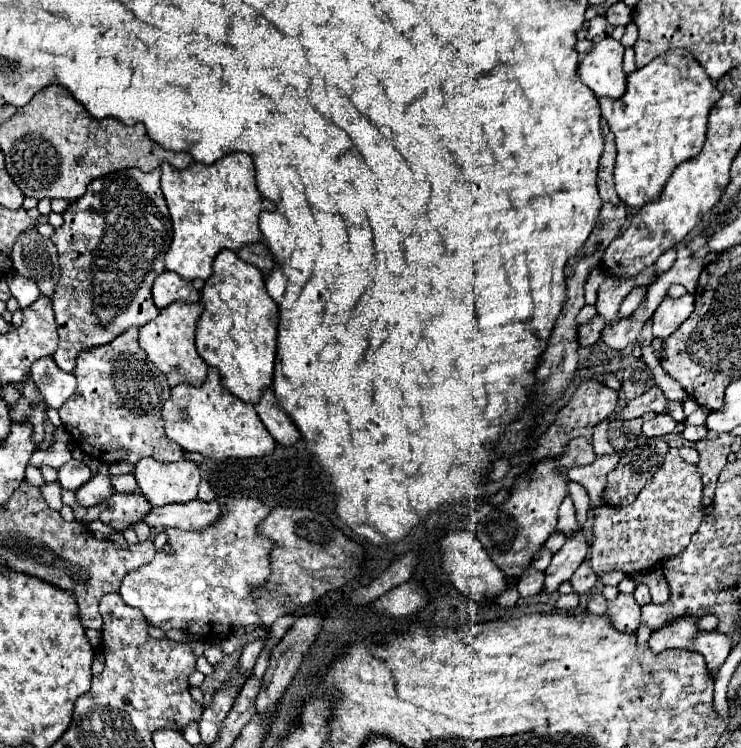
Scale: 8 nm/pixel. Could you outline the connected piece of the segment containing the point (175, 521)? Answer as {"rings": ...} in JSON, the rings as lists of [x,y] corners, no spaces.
{"rings":[[[193,500],[187,504],[167,504],[151,508],[145,516],[145,522],[153,528],[179,528],[179,530],[203,530],[209,524],[215,524],[221,516],[221,504]]]}

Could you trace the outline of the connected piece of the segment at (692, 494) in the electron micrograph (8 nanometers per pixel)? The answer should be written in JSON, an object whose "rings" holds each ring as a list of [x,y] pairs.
{"rings":[[[669,448],[663,466],[651,480],[647,480],[633,504],[629,504],[627,508],[611,508],[601,504],[607,475],[619,460],[620,454],[616,452],[611,456],[597,458],[589,466],[567,470],[569,480],[583,484],[593,502],[595,522],[591,540],[591,566],[595,572],[599,572],[599,576],[613,570],[621,570],[625,574],[651,570],[665,556],[675,556],[683,552],[703,518],[703,482],[699,478],[697,466],[683,462],[677,448]]]}

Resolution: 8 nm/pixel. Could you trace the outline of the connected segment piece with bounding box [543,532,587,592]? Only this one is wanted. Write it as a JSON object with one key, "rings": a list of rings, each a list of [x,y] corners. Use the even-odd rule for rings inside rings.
{"rings":[[[577,532],[571,538],[567,538],[565,546],[553,556],[549,568],[545,570],[543,592],[555,592],[563,582],[567,582],[585,560],[585,554],[587,554],[585,532]]]}

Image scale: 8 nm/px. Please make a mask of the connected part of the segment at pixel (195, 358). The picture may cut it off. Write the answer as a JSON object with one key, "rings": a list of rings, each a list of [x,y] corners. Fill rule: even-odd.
{"rings":[[[171,304],[167,308],[159,310],[159,316],[155,320],[151,320],[143,328],[139,328],[141,348],[153,360],[153,364],[167,376],[171,388],[179,386],[179,384],[199,386],[201,380],[207,376],[209,366],[199,358],[199,354],[195,350],[195,326],[197,326],[201,314],[203,314],[201,304]]]}

